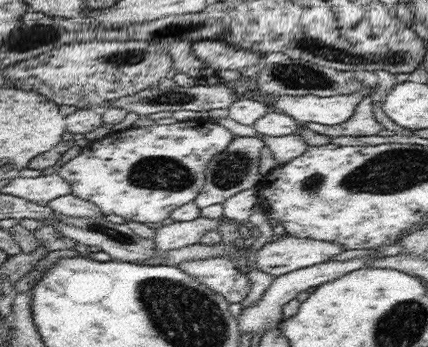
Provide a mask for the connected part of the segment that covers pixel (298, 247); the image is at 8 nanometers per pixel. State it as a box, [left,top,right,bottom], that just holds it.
[245,234,344,277]

